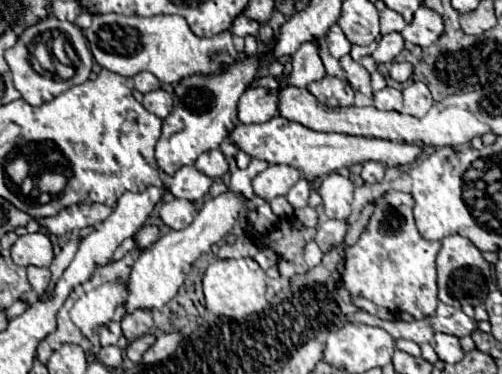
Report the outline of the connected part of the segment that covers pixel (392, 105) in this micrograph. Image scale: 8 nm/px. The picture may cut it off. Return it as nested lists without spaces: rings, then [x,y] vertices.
[[[384,87],[382,91],[374,93],[374,107],[384,109],[384,111],[400,111],[400,91],[394,87]]]

